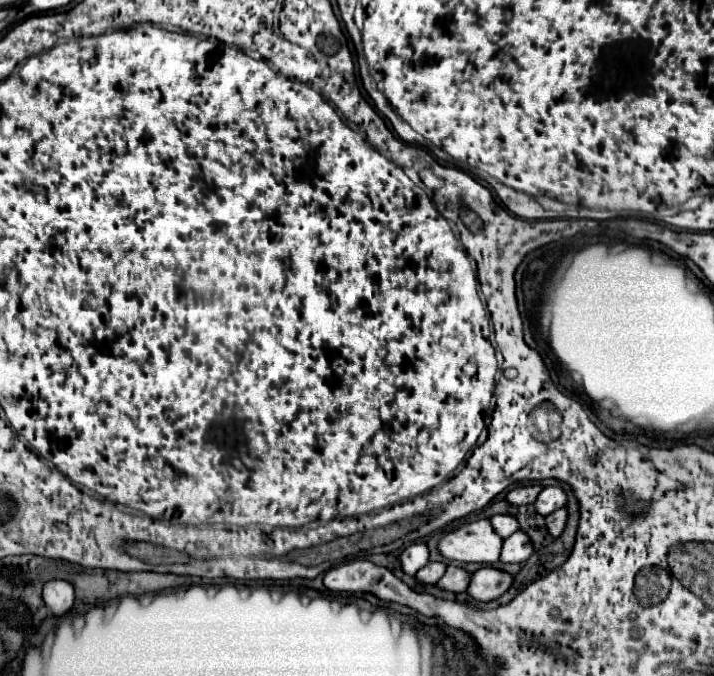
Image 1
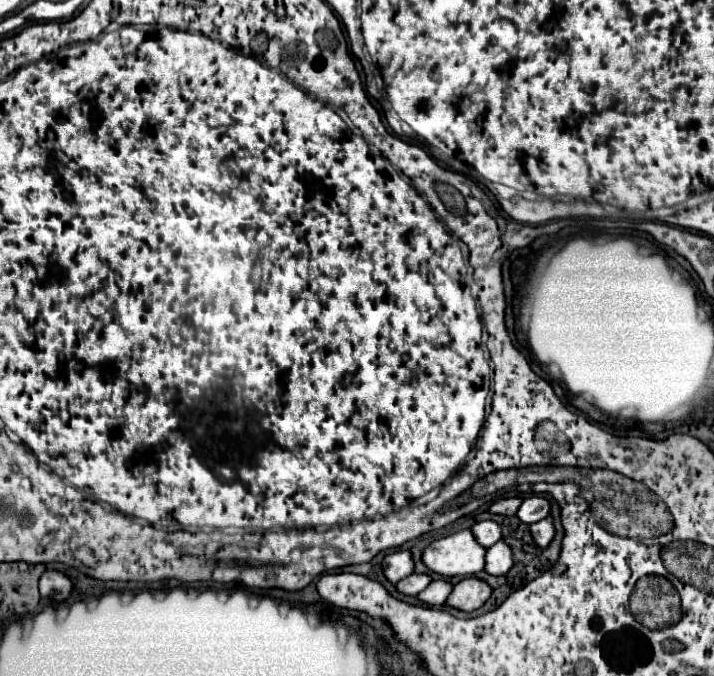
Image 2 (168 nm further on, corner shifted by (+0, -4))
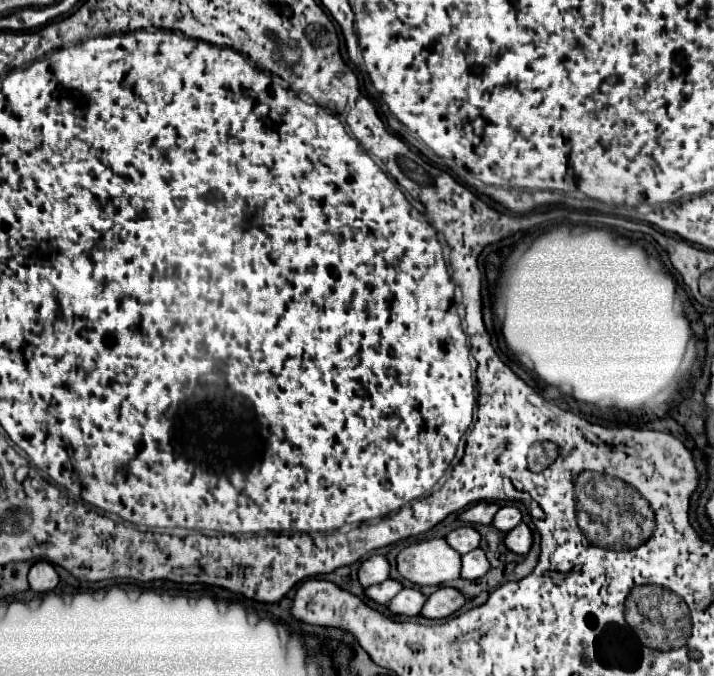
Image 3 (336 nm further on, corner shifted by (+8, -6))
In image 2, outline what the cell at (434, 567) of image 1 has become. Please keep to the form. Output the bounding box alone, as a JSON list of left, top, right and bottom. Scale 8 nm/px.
[395,573,431,595]

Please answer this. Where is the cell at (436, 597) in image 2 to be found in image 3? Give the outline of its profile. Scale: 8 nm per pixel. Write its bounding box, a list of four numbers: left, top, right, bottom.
[387,587,427,617]

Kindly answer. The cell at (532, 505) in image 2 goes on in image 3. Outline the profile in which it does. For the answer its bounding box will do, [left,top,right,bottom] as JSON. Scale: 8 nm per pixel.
[491,507,523,533]

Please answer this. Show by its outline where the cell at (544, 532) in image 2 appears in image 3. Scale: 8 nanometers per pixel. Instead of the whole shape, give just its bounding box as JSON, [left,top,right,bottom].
[505,523,533,555]

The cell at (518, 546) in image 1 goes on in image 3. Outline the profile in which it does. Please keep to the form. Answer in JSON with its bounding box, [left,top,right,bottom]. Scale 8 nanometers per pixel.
[461,547,491,579]

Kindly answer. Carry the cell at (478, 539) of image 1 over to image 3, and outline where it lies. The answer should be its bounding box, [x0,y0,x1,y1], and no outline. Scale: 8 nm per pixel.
[397,539,461,585]

